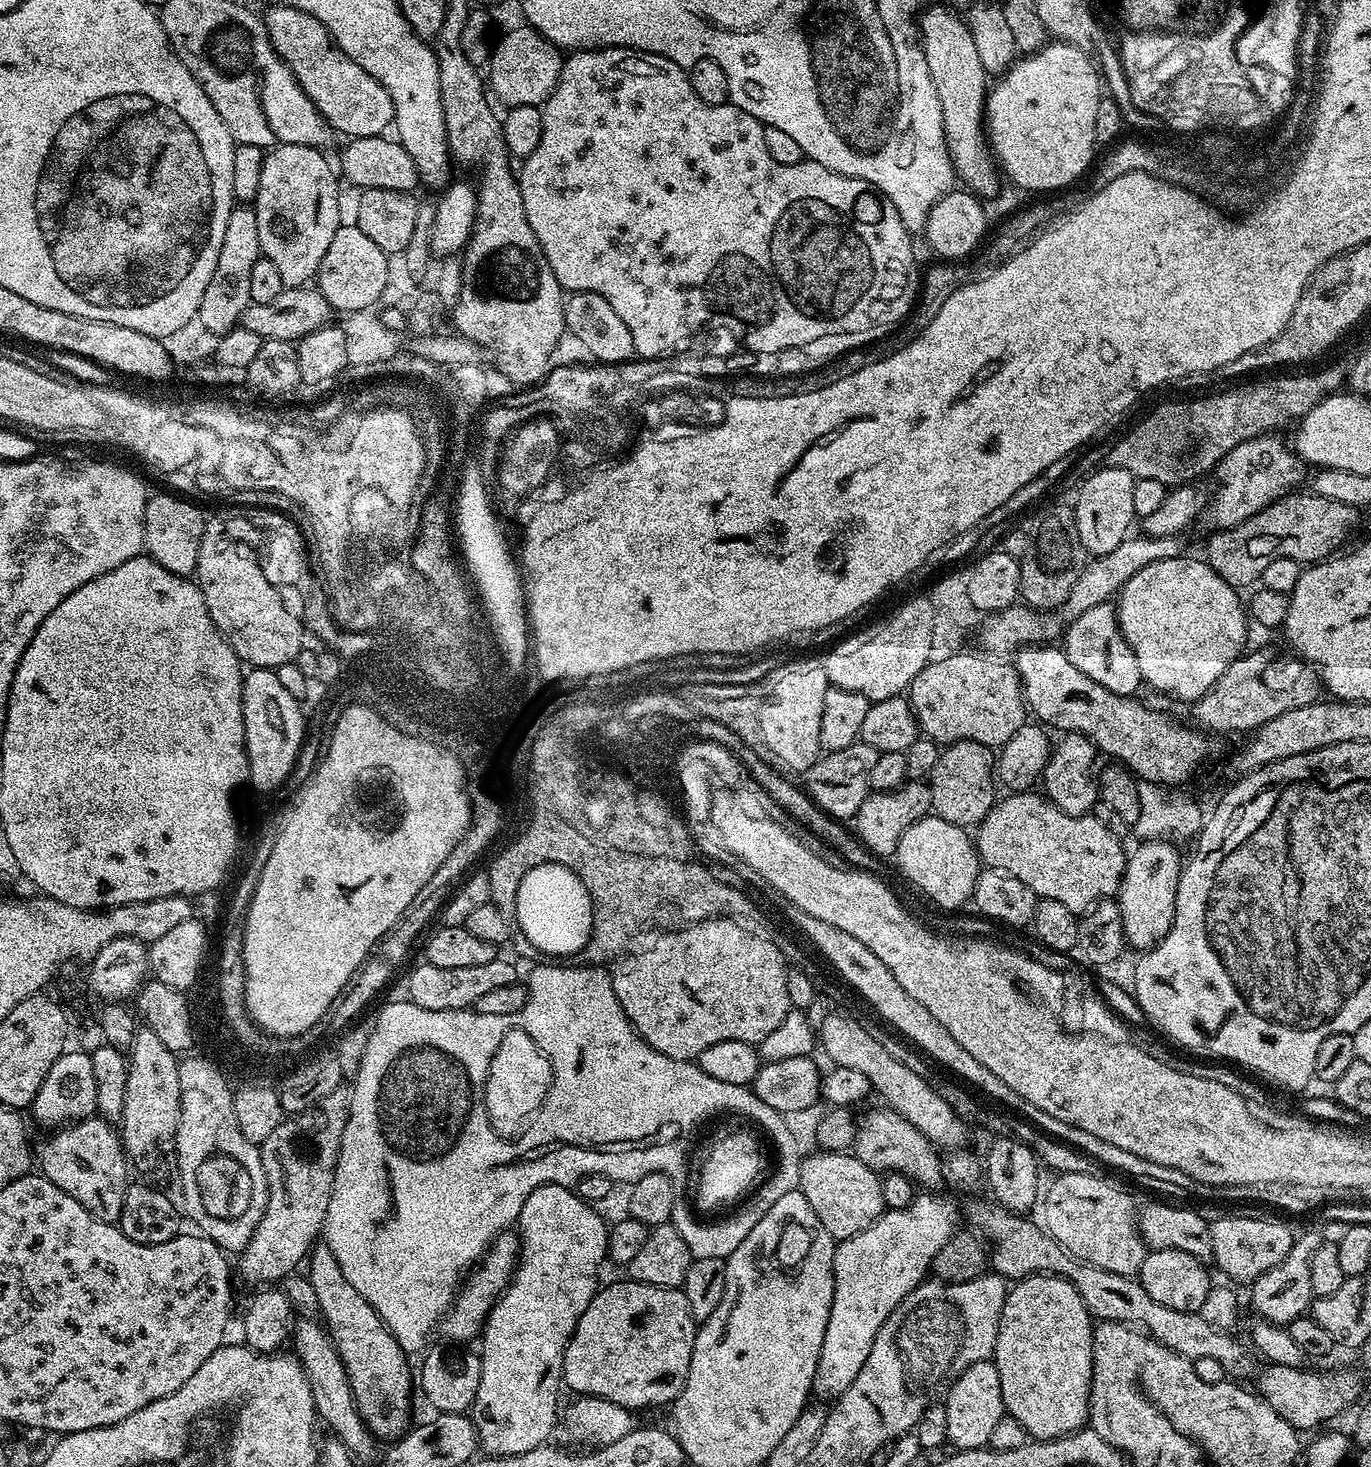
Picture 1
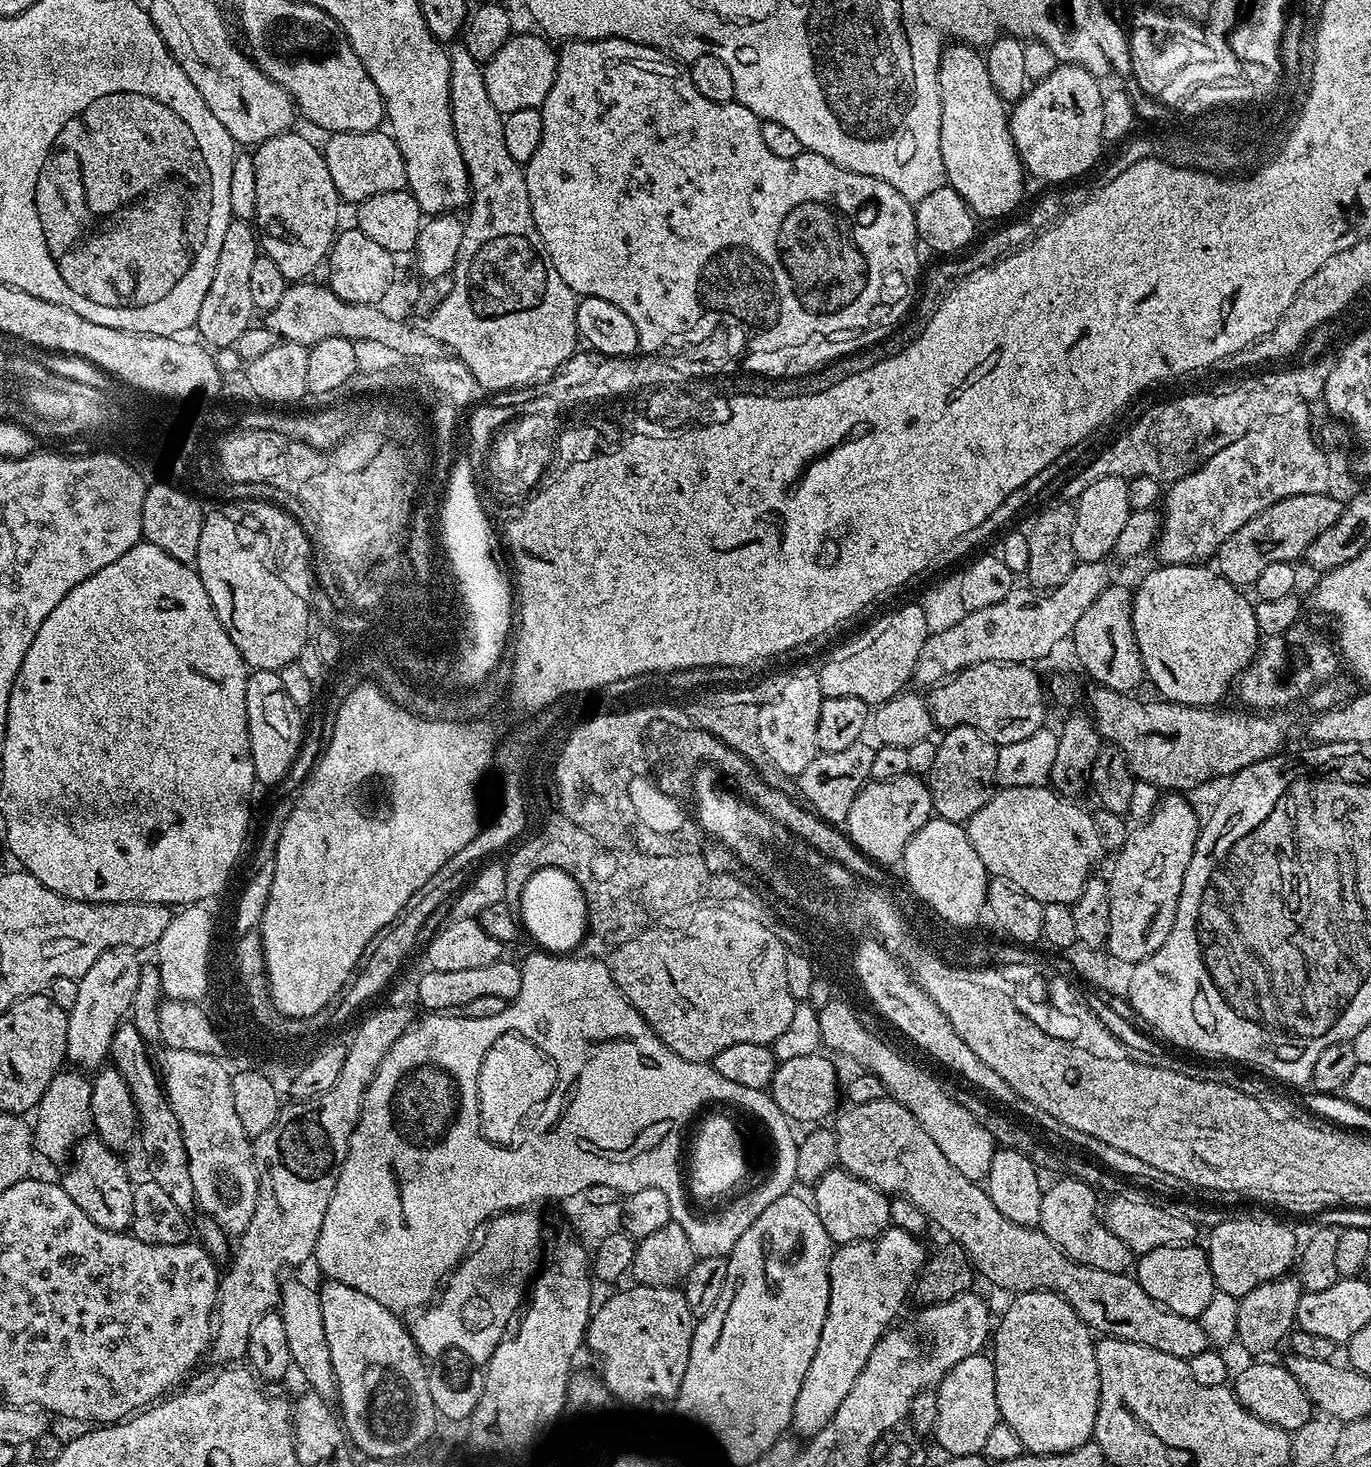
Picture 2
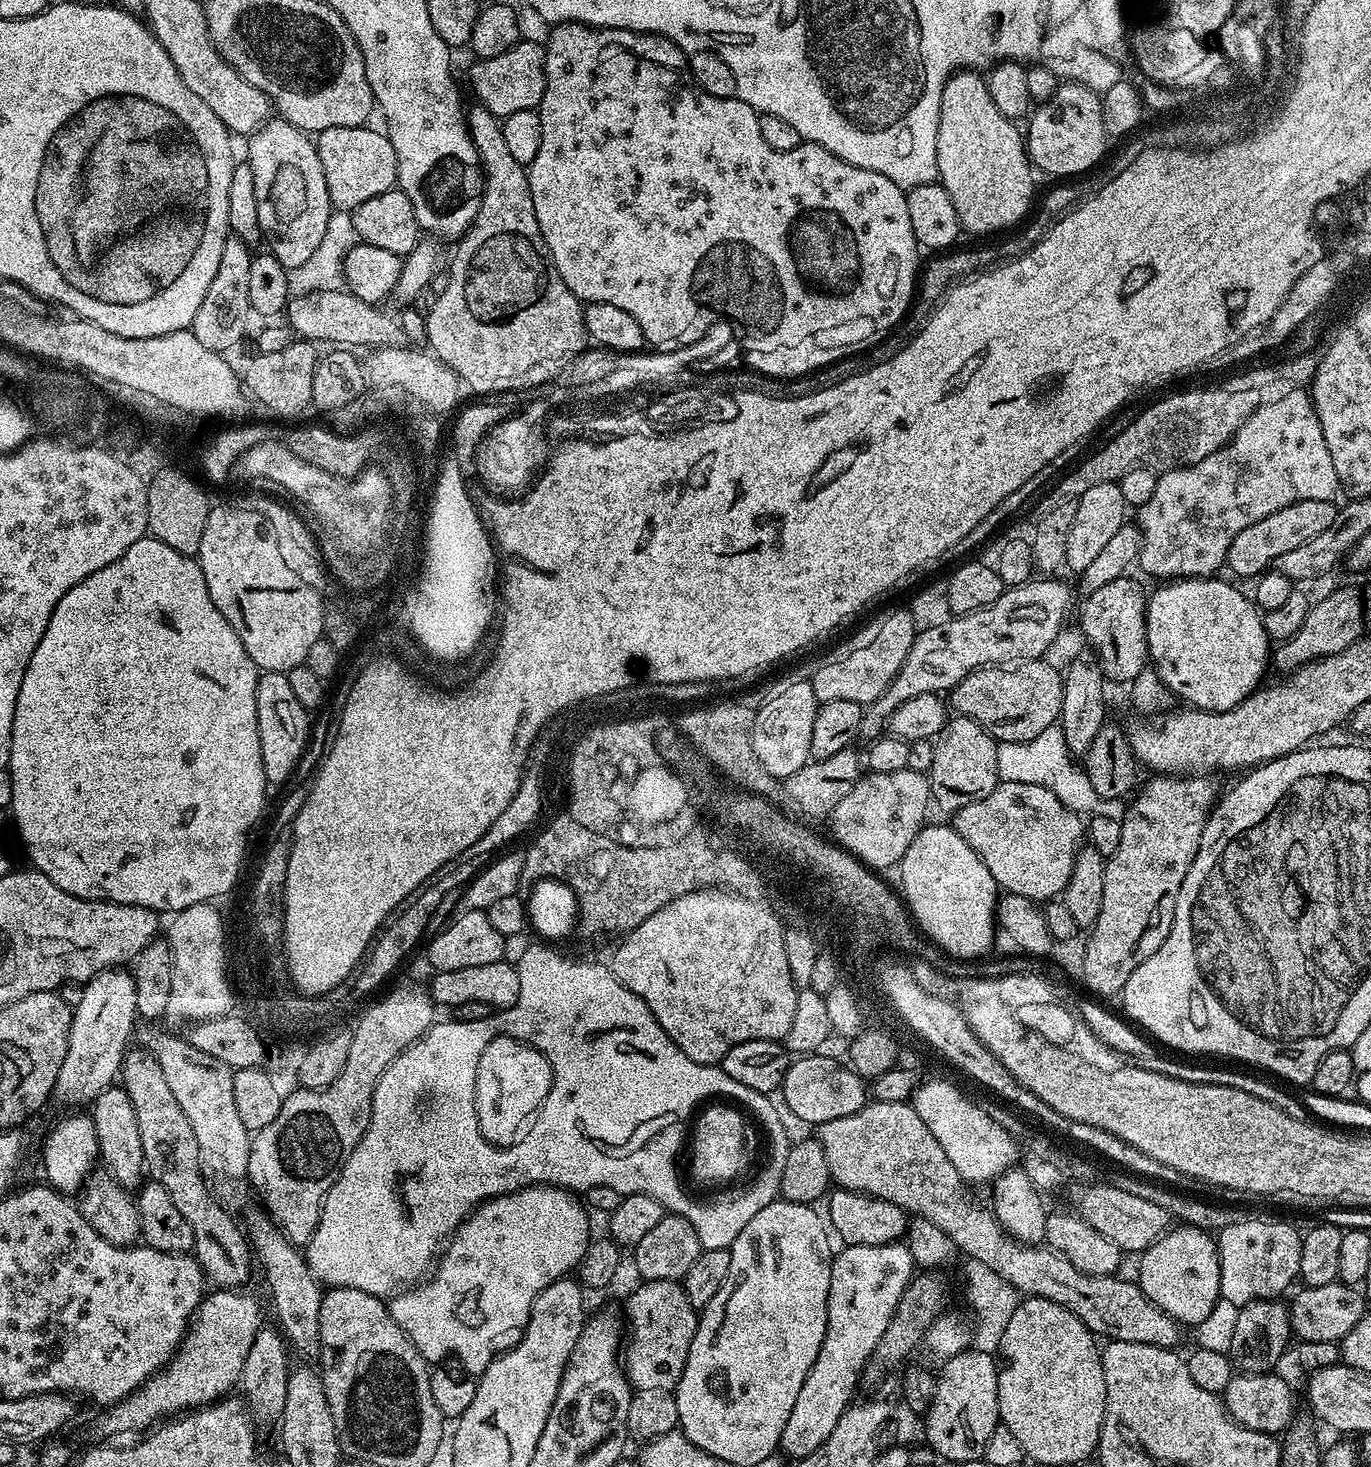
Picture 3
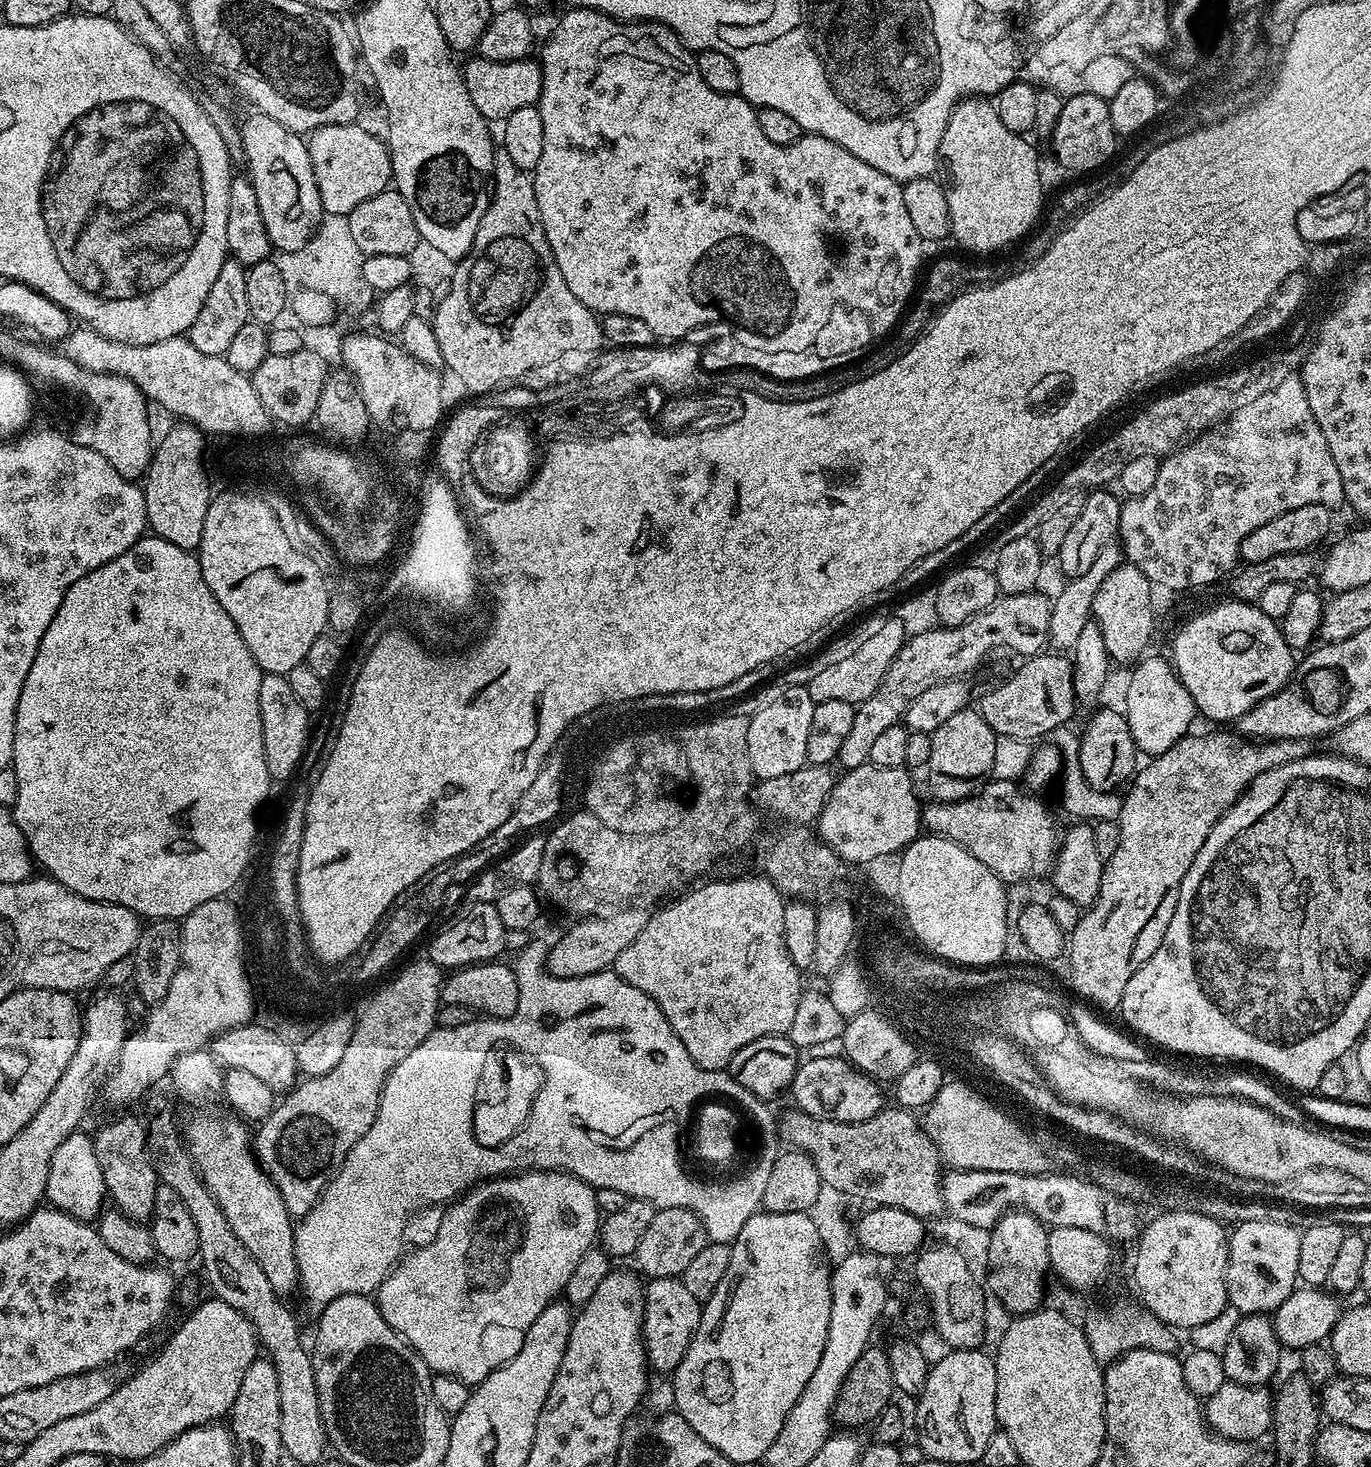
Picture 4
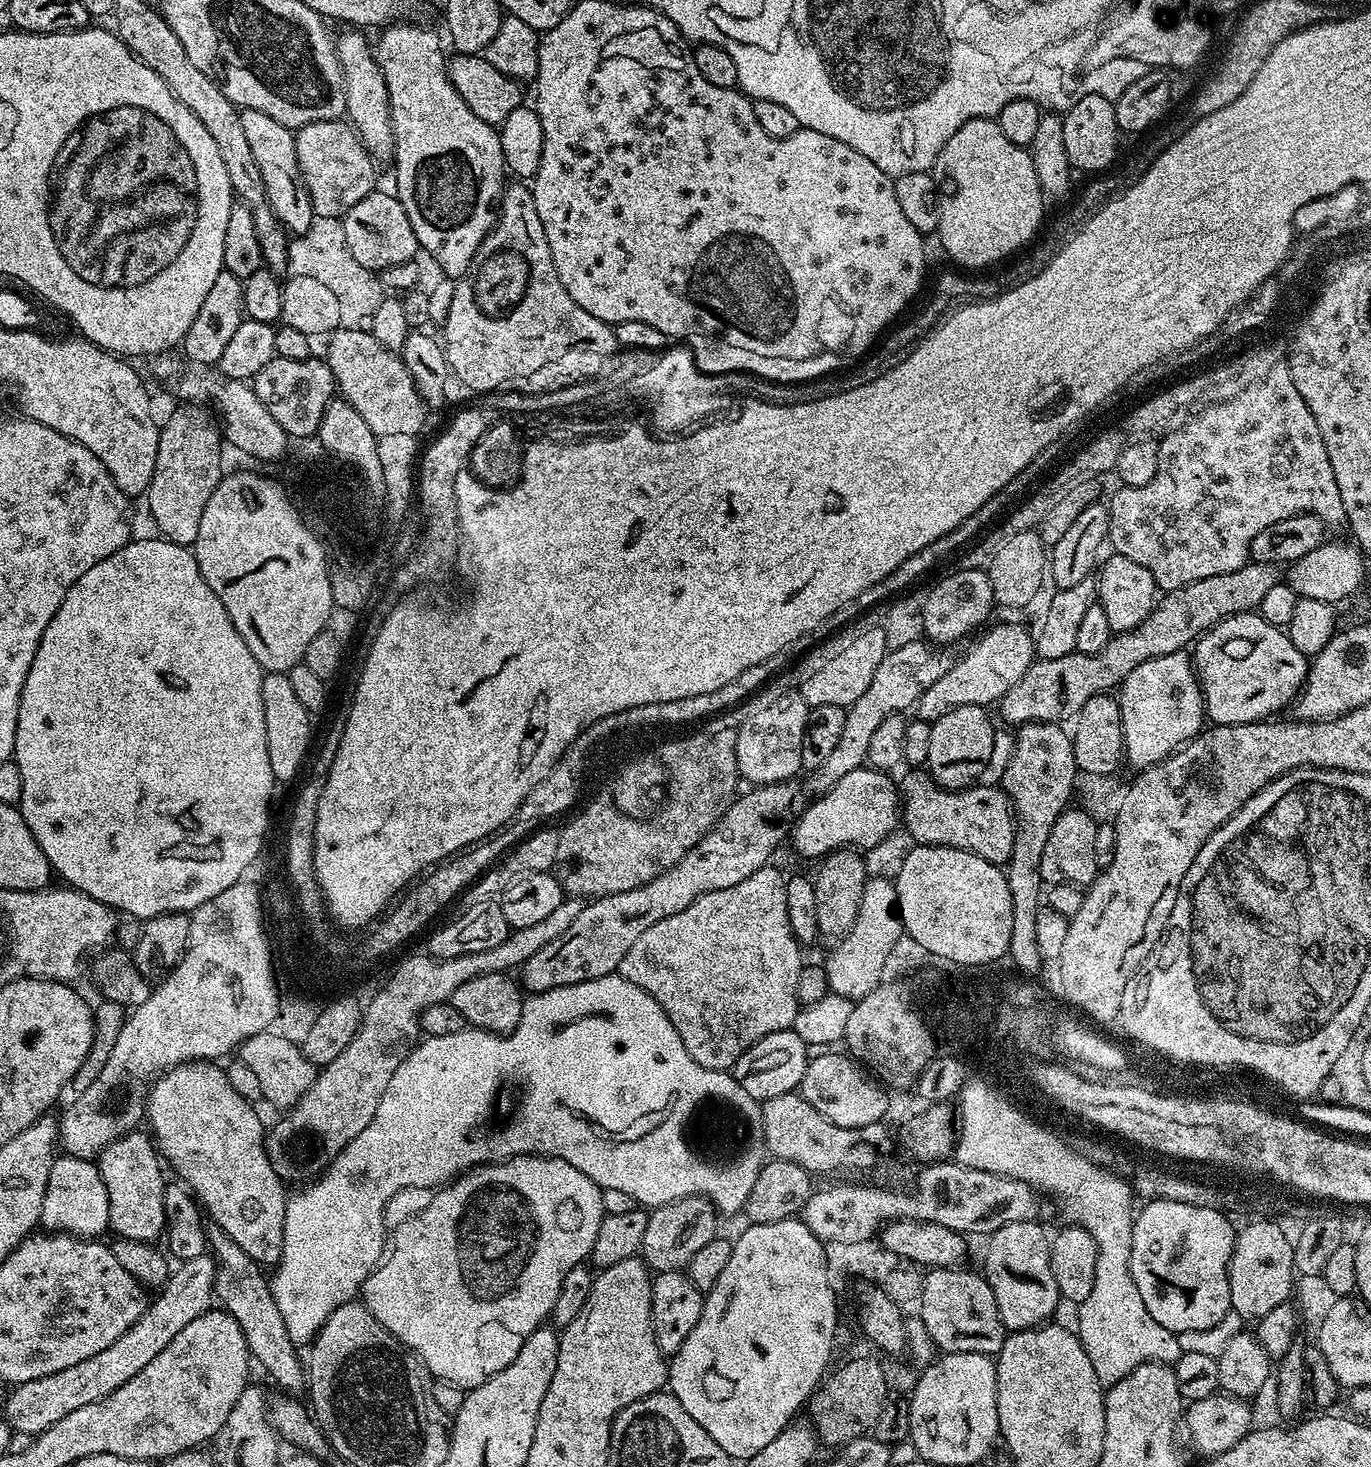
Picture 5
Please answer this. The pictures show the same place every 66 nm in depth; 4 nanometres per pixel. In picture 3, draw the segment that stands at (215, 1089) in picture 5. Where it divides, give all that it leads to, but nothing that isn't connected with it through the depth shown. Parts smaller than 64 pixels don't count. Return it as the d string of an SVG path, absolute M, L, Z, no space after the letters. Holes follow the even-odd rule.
M260 1210L256 1216L256 1221L250 1228L250 1248L255 1259L264 1267L264 1280L268 1283L268 1292L272 1295L272 1308L276 1311L275 1323L282 1333L285 1341L289 1345L296 1347L296 1352L306 1359L315 1361L320 1354L320 1298L322 1295L321 1285L318 1283L312 1271L308 1268L308 1261L302 1255L301 1249L297 1245L291 1244L288 1237L274 1223L267 1211Z

